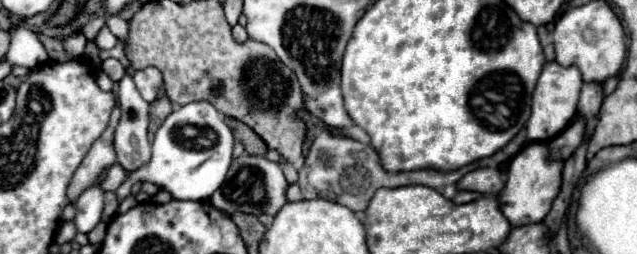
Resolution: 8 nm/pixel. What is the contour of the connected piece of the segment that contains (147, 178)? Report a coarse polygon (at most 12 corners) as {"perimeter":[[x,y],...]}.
{"perimeter":[[201,100],[155,132],[153,154],[117,188],[153,182],[209,200],[233,154],[225,116]]}

